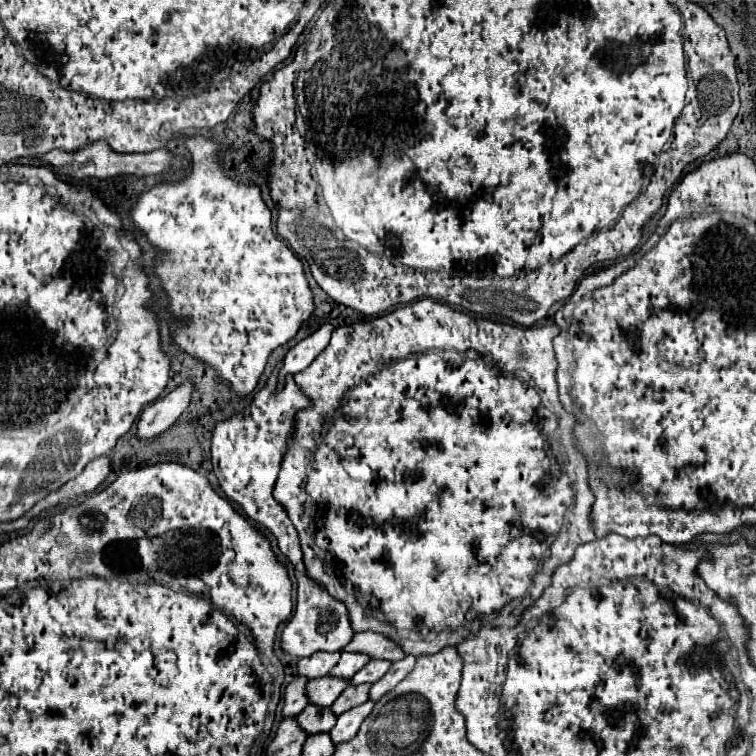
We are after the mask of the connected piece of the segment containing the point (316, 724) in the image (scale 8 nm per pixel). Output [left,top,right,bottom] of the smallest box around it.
[297,705,337,735]

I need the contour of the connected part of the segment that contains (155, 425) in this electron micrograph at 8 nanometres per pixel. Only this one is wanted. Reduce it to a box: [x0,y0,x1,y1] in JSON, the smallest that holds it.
[137,383,191,439]

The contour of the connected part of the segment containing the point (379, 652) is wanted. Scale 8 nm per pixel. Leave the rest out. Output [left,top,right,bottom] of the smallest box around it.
[341,631,405,661]

